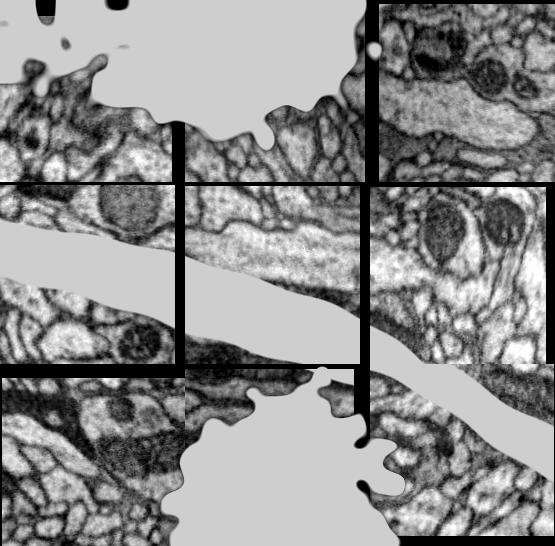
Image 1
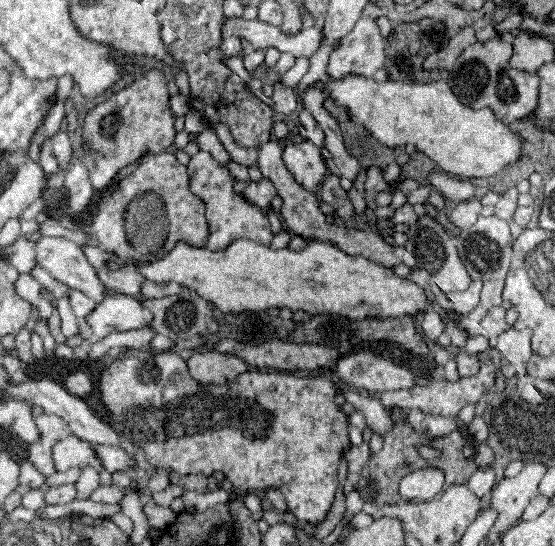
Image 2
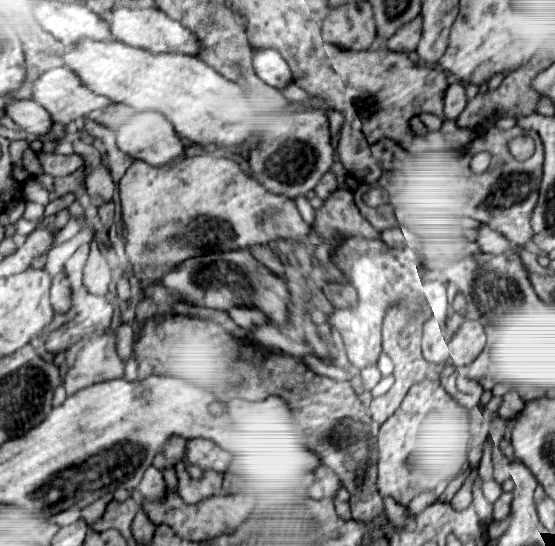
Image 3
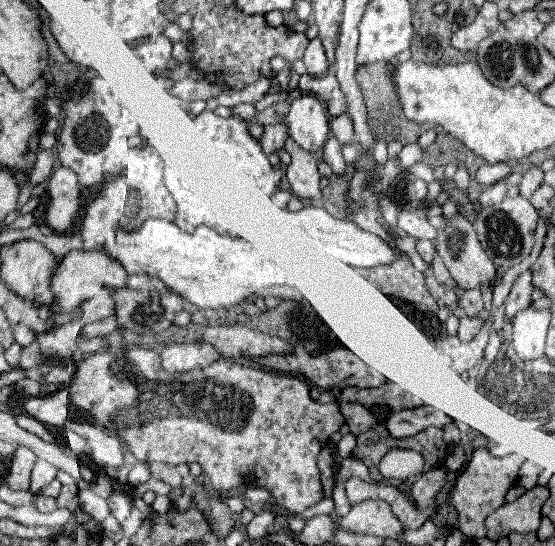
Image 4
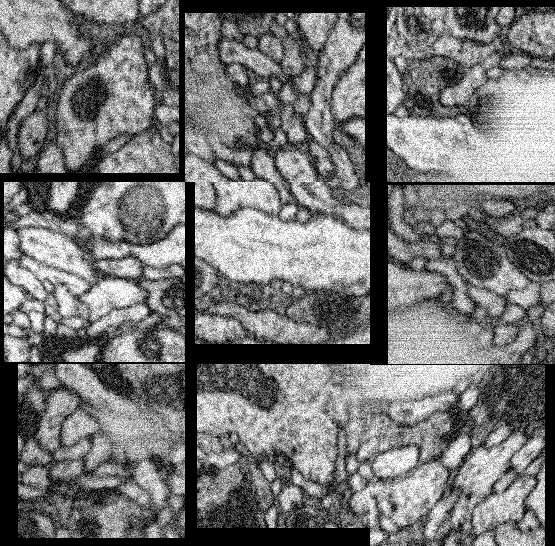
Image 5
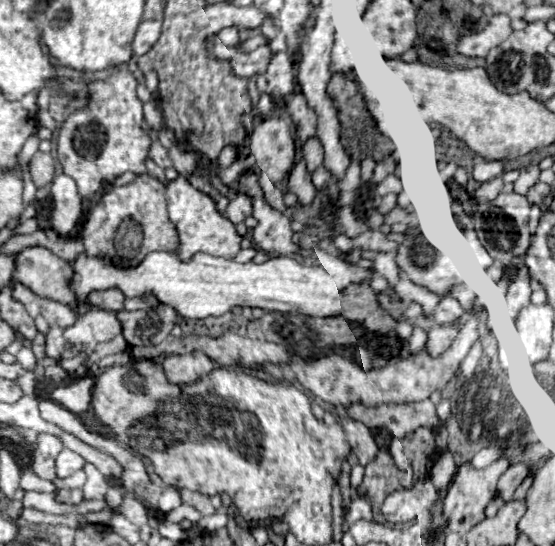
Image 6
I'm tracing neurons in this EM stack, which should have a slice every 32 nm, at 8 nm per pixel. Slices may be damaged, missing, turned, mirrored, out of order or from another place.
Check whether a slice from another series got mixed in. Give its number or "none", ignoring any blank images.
3

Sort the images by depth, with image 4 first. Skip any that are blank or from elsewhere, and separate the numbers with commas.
4, 6, 5, 2, 1

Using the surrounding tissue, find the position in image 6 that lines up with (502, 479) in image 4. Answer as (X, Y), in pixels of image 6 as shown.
(483, 491)

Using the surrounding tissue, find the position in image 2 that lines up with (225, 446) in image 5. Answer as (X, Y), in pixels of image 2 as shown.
(210, 487)

